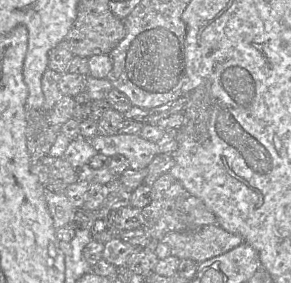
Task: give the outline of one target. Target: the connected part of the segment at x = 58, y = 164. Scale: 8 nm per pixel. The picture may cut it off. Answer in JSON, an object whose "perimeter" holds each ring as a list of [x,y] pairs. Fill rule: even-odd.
{"perimeter":[[[47,155],[31,165],[30,171],[36,175],[46,192],[64,193],[66,189],[83,178],[85,169],[76,169],[64,157]]]}

